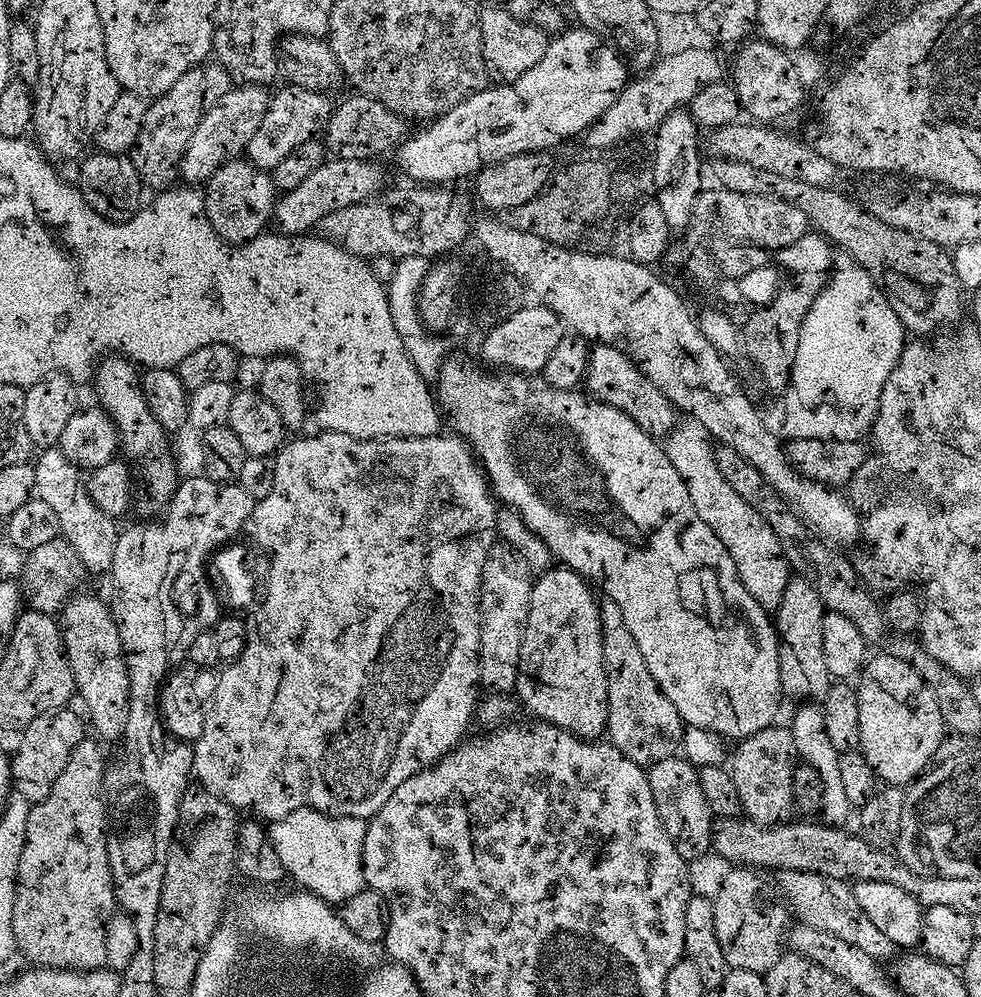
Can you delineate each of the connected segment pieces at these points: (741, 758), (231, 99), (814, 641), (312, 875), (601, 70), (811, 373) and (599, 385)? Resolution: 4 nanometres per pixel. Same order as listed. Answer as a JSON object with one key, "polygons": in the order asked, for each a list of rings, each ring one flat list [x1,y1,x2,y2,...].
{"polygons":[[[773,726,758,730,758,734,739,741,732,752,730,771,734,787,740,795,743,815,754,824,771,826,791,821,794,816,792,803,792,775,798,763,791,727]],[[237,83,228,93,222,95,216,105,209,107,198,126,194,126,190,142,186,142,186,150,178,169,178,176,184,179,181,181,188,186,203,185,226,161,237,159,247,149,250,138,254,138,268,109,269,99,267,87]],[[793,575,782,594,782,602,774,609,776,636,780,640,780,645,778,646,780,691,785,697,804,696,800,698,807,698,812,702,820,702,823,701,828,687,834,683,834,677,828,672,826,653,823,650,822,626,825,613,824,604,818,598,818,590,814,590,814,586,810,582,806,582,806,578]],[[313,808,294,810,286,814,286,818,271,821,266,831,272,843,274,854,278,854,278,862,282,862,285,873,297,880,299,887,312,893,316,900,328,906,339,906,345,900,354,898,366,887,364,883,364,867,362,866,362,846,366,842,368,820,359,820,353,816,330,816,327,812,319,812]],[[583,26,575,27,565,27,559,34,553,35,546,46,546,54,542,54,542,62,530,66,530,70,526,70,522,78,512,84,496,82,481,92,470,94,462,102,458,102,458,106,441,112,431,122,425,123,421,132,413,131,401,140,394,157,396,156,397,166,412,179,409,181,440,186,445,182,452,182,448,180,458,179,459,176,472,178,481,168,502,158,510,158,523,152,553,150,563,140,576,135,579,137,587,132,595,120,599,120,606,114,606,110,610,110,618,94,622,94,630,79,630,68,625,57,615,47,610,46,601,33]],[[855,262,847,263,837,263,833,267,828,277,828,283,824,285,824,289,818,294,818,298,814,298,814,302,810,306,810,310,800,327,800,333,798,334,798,354,794,354,794,366,788,379,788,387,782,396,782,399,784,399,784,428,789,432,787,435,792,438,860,440,863,437,863,432,864,435,871,433,872,423,876,420,876,412,880,409,882,386,886,386,886,378,890,378,890,370,894,370,894,366,898,362,898,358,902,354,906,343,906,329,902,326,898,314,894,314,894,310,890,306,890,302,888,301,888,297,885,296,884,291,881,288,877,288,876,281,873,280,872,275,863,266]],[[596,344,588,353,588,371,586,373,587,391,603,404,621,408,627,416,634,418,642,430,657,438,667,437,677,419,677,409,671,402,642,374,642,370,622,350,612,344]]]}

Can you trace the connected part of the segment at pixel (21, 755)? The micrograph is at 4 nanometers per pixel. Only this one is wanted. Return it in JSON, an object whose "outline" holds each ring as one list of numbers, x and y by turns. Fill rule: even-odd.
{"outline":[[65,706,51,712,43,712,41,716,34,718,34,722,20,729,20,741,17,742,16,749,11,749,12,786,15,795,26,798,31,805,50,798,50,790,54,790,55,780,62,775,66,762,70,762,74,746,78,746,78,742,86,738,85,717,79,711,76,713,71,712,72,710,71,707]]}

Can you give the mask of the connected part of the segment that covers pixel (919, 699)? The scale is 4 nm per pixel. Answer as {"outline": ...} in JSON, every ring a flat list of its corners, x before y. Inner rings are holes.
{"outline":[[877,654,863,665,859,678,860,684,855,685,860,731,858,750,870,762,877,781,907,786,937,759,936,751,946,737,938,698,930,694,930,686,902,658]]}

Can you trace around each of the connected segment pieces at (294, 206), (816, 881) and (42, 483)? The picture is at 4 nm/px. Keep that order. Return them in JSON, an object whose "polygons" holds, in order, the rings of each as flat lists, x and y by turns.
{"polygons":[[[325,159,323,164,309,174,305,180,294,186,294,190,283,193,274,205,274,224,286,236,308,234,319,225,326,214,334,214,334,210,342,210,342,206,350,206,354,202,369,200,385,187,384,172,375,159,371,160,338,160]],[[780,872,778,878,779,895,799,923,817,930,826,930,858,946,879,962,891,961,897,955,896,945,890,942,890,938,886,938,886,934,882,934,882,930,878,930,878,926,874,926,874,922,870,922,870,918,866,918,866,914,862,914,862,906,858,906,858,898,854,898,849,881,813,872]],[[59,447,45,448,39,455,34,460,35,495,53,508,60,523,60,535,66,542,70,542,74,554,78,554,85,573,111,573,118,535,117,521,102,510,98,510,98,506,94,506,81,469,72,464,70,458,66,458,66,454,60,452]]]}

